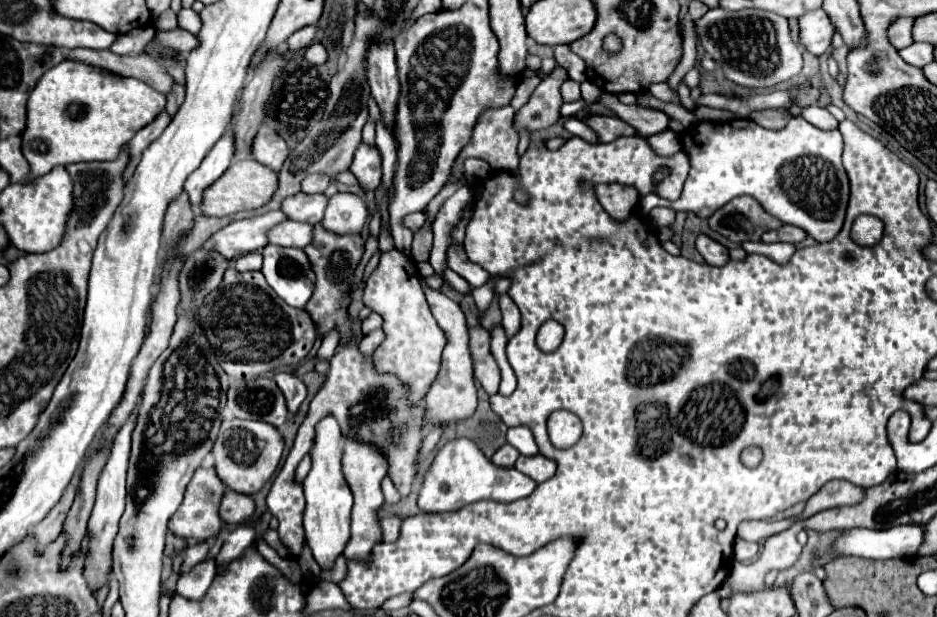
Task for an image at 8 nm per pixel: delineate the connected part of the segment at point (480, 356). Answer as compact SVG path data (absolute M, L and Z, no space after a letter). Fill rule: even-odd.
M469 326L471 338L471 360L473 360L473 374L483 386L487 394L495 394L499 388L499 368L489 352L489 332L479 326Z

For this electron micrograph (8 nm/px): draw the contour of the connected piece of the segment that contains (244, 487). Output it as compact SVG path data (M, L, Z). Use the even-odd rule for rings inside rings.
M223 420L219 436L213 444L213 458L215 458L215 472L221 478L221 482L241 494L257 494L269 478L275 474L281 454L283 454L283 436L275 426L267 426L267 422L255 422L255 420Z

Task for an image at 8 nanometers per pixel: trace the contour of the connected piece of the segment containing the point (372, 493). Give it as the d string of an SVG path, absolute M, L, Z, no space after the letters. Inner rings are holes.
M347 438L345 448L343 448L343 474L345 474L345 480L355 498L353 514L351 514L351 540L347 542L347 548L343 554L347 558L367 560L371 554L371 548L377 542L381 542L377 510L383 504L381 480L387 474L387 454L383 454L383 450L379 450L379 446L371 446L371 442L359 442L359 440Z

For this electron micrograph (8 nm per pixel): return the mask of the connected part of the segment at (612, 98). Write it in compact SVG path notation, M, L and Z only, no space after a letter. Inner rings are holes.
M603 92L599 104L609 108L611 112L615 112L623 122L631 124L635 128L637 136L643 136L643 138L665 130L667 122L669 122L669 118L663 112L651 110L651 108L643 108L643 106L635 106L635 104L633 106L625 106L625 104L619 102L619 98L615 94Z

